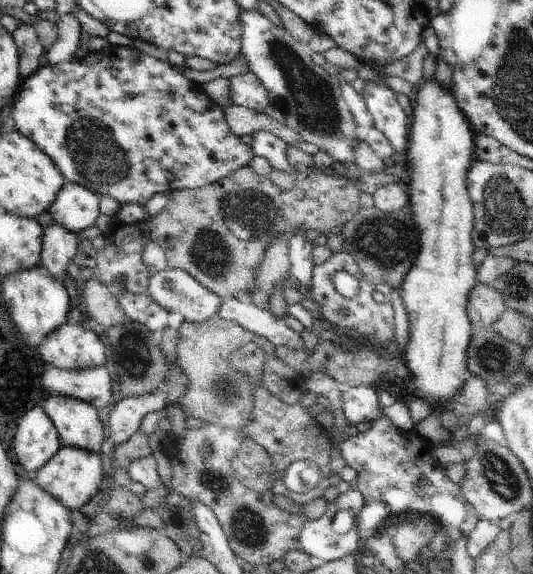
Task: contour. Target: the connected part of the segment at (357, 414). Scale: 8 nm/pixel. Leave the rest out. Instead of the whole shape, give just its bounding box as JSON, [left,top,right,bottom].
[342,386,386,425]

